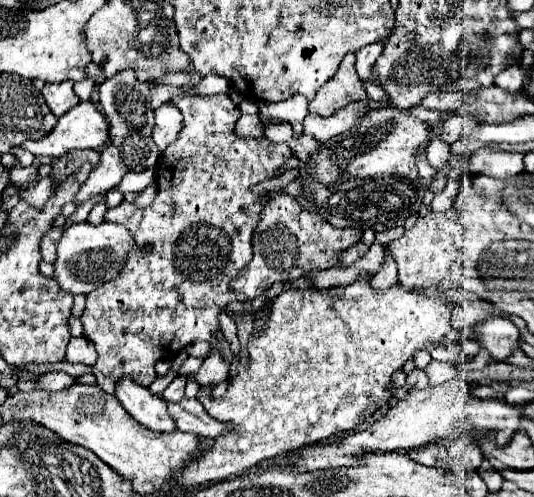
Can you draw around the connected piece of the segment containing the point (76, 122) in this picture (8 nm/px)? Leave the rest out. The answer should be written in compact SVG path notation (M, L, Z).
M88 100L88 102L80 102L70 112L66 112L64 116L60 116L58 124L54 126L54 130L48 136L44 136L42 140L26 140L22 144L22 148L28 150L28 152L32 152L34 156L54 156L54 158L60 158L68 150L74 150L74 148L94 148L96 150L96 148L108 144L108 140L110 140L108 122L98 112L98 108Z

